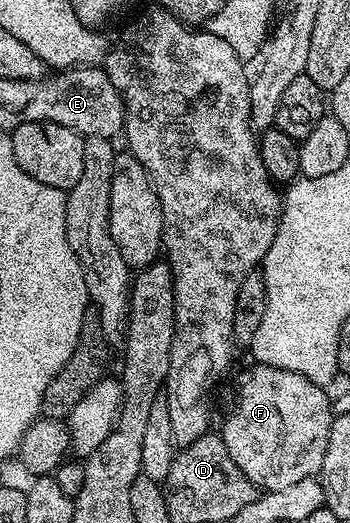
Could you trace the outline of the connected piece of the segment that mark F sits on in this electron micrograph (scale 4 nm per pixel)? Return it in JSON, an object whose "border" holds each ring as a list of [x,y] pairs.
{"border":[[[259,363],[253,364],[253,369],[249,371],[248,378],[240,385],[240,390],[236,393],[236,413],[232,413],[224,421],[224,429],[222,428],[222,436],[226,443],[226,451],[230,451],[230,459],[234,459],[234,463],[238,463],[238,471],[242,471],[242,475],[246,475],[246,479],[250,479],[250,483],[254,483],[257,490],[267,491],[270,493],[280,493],[286,487],[294,487],[294,483],[302,483],[303,481],[315,478],[322,467],[322,459],[326,455],[326,439],[330,435],[330,427],[332,426],[332,418],[334,416],[334,405],[321,386],[310,383],[305,377],[300,377],[296,373],[288,373],[284,369],[275,369],[269,365]]]}

